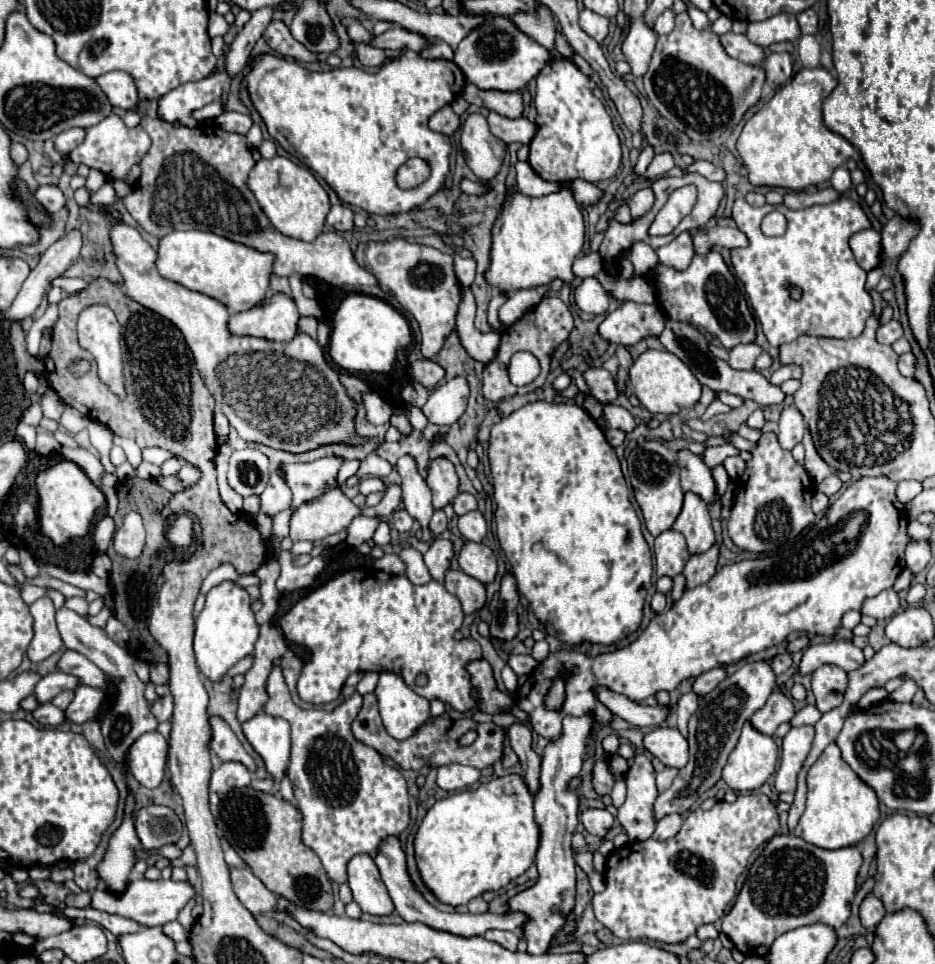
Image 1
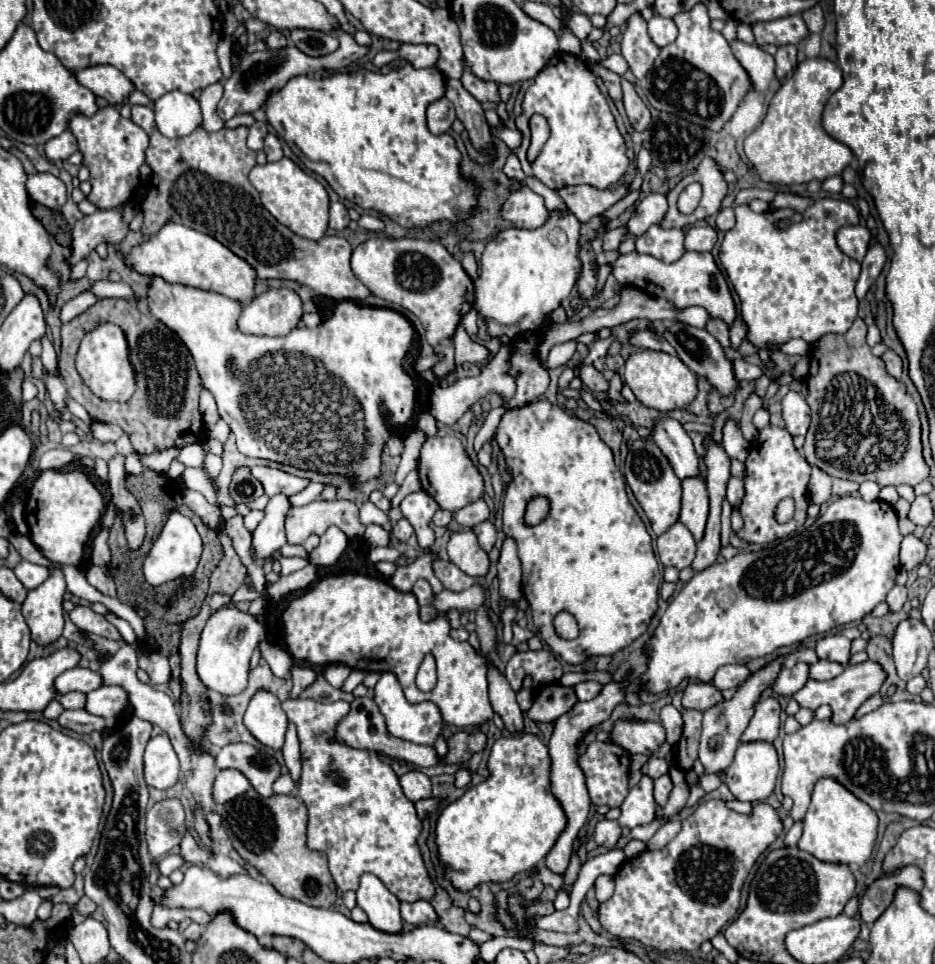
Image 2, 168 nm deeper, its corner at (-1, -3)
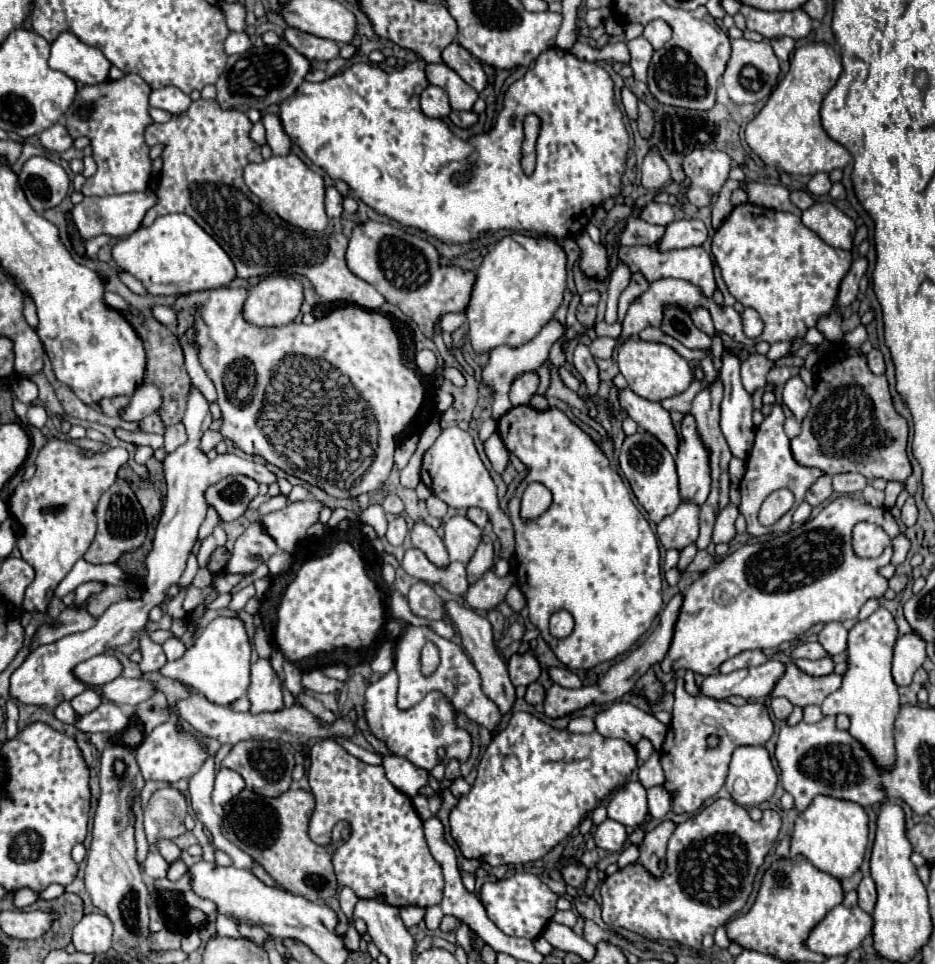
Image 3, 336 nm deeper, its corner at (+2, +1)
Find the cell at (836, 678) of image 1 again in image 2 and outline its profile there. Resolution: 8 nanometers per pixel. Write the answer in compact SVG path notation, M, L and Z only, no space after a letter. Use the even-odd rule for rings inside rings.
M818 660L816 664L810 666L810 678L812 680L832 680L840 672L844 672L844 666L830 662L830 660Z

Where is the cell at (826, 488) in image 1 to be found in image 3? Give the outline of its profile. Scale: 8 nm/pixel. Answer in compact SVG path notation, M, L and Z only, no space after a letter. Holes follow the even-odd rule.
M845 472L833 476L833 490L837 494L853 494L867 486L867 478L859 472Z

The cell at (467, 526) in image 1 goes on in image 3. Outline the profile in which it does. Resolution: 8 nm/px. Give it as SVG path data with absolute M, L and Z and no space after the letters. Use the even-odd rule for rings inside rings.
M483 536L483 540L477 546L473 558L467 562L467 580L469 580L469 584L475 584L487 570L493 568L493 558L495 558L493 542L491 542L489 536Z

